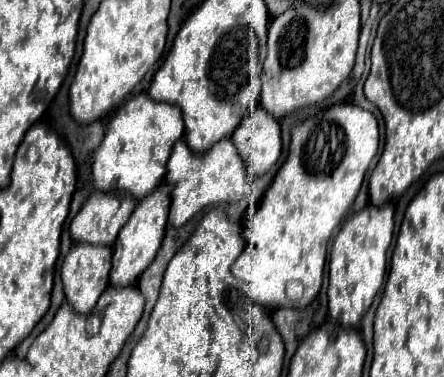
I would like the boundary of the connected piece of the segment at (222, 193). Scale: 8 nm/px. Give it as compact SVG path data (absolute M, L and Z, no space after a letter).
M180 138L174 144L172 156L168 160L166 182L174 184L172 208L170 208L170 218L168 218L168 222L172 226L186 224L196 212L200 212L208 204L214 204L214 202L238 202L244 196L244 192L248 190L244 162L240 160L240 154L236 152L230 138L224 138L224 140L216 142L204 154L192 152L186 146L184 138Z

